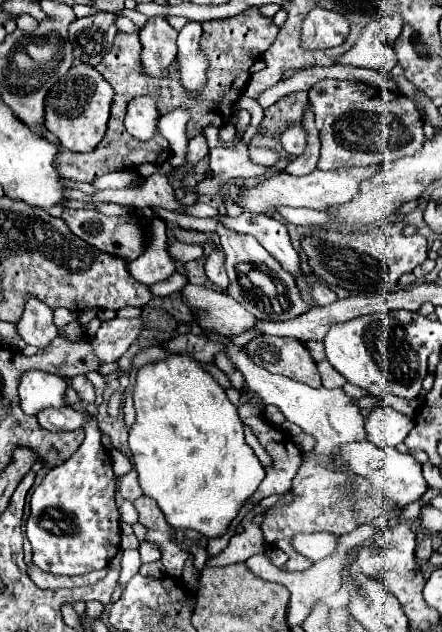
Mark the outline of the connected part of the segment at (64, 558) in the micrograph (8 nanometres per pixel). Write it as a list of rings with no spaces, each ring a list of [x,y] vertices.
[[[72,376],[70,382],[72,390],[80,398],[80,402],[76,402],[72,408],[86,416],[86,438],[78,450],[64,464],[52,468],[34,490],[26,536],[32,544],[32,560],[40,570],[78,576],[106,568],[116,556],[120,546],[120,514],[114,502],[116,484],[110,452],[100,442],[96,416],[90,416],[86,408],[94,404],[96,390],[86,376]]]

